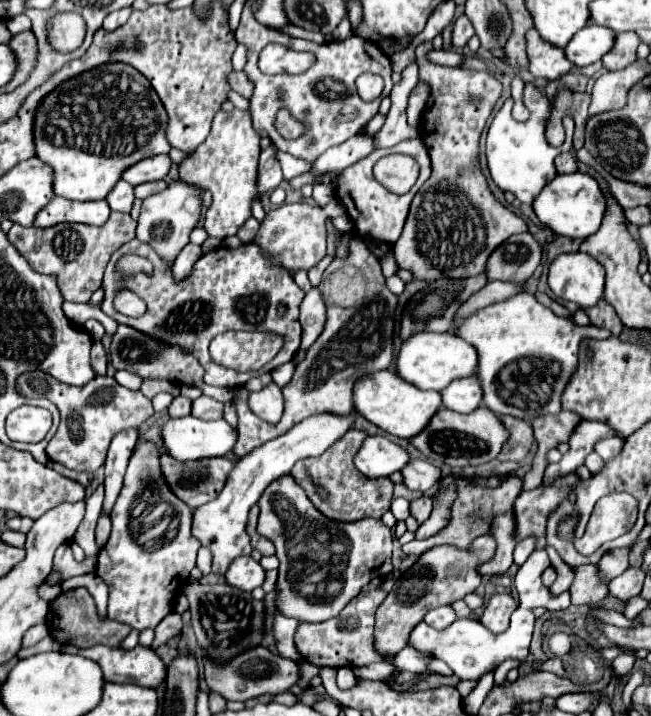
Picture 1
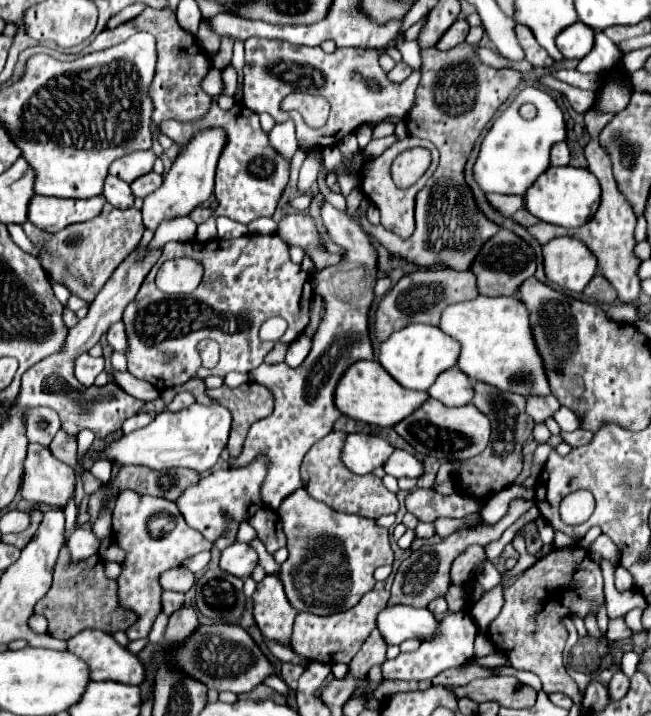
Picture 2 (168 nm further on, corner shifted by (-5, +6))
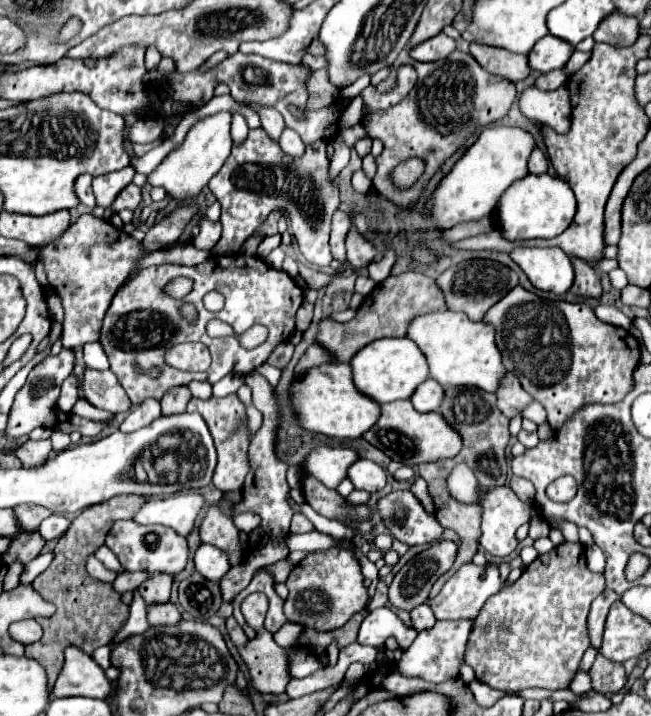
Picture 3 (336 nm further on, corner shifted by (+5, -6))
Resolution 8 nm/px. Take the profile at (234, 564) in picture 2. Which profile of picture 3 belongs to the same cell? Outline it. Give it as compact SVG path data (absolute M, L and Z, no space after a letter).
M200 544L194 554L194 568L208 580L220 580L230 570L230 562L224 550L212 544Z

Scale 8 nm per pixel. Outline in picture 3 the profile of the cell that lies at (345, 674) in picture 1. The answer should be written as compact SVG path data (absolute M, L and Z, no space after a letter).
M444 620L444 622L436 622L434 628L420 632L412 642L412 646L402 652L402 658L398 662L402 674L420 676L426 682L434 682L434 684L454 678L458 674L460 662L464 660L464 648L470 630L472 630L472 620L454 620L454 622Z

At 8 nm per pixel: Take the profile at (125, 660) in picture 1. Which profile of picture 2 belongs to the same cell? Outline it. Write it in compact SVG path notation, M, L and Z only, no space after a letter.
M82 630L80 634L76 634L74 638L68 640L68 650L72 654L76 654L78 658L82 658L90 666L92 680L114 680L114 682L122 682L122 684L142 684L146 678L142 660L136 654L132 654L130 650L126 650L124 646L120 646L114 640L114 636L108 632Z

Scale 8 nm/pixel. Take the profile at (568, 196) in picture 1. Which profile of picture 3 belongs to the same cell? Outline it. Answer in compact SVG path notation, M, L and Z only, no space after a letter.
M528 174L524 180L514 182L498 200L496 218L498 230L506 240L532 240L554 238L562 234L576 214L576 198L570 186L550 174Z

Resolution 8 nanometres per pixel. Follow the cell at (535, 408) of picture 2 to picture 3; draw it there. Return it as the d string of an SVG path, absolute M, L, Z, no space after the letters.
M506 372L506 380L502 380L502 388L498 388L496 392L496 398L498 398L498 408L508 418L518 416L520 408L530 402L530 394L524 392L524 388L520 388L518 384L518 378L514 378L508 372Z

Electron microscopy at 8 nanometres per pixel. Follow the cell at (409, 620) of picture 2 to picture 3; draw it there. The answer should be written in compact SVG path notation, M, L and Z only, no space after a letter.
M376 608L370 610L370 614L362 620L360 632L358 632L358 644L370 644L378 646L378 660L384 658L384 642L388 636L396 636L402 650L410 646L410 642L416 638L416 630L402 624L402 620L388 608Z

